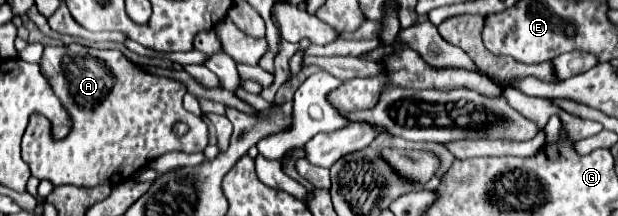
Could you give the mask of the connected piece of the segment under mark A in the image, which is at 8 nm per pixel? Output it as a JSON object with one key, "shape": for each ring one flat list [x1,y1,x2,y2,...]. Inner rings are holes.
{"shape":[[83,45,45,47,39,67,41,67,41,73,47,77,53,93,71,111,71,117,75,123,71,133,61,141,53,141,49,137,49,121,39,113,31,115,29,125,25,129,23,143,21,143,23,161,29,165,33,177,47,179,53,183,53,187,59,187,59,185,95,187,101,183,107,183,113,187,123,181,129,181,147,163,151,163,153,159,157,159,167,151,201,153,207,145,207,125,203,123,201,117,195,117,193,113,183,109,181,99,187,93,187,87,181,81,155,77,151,73,141,71,117,49,99,51],[175,123,185,123,189,131,177,137,177,133,173,131]]}

